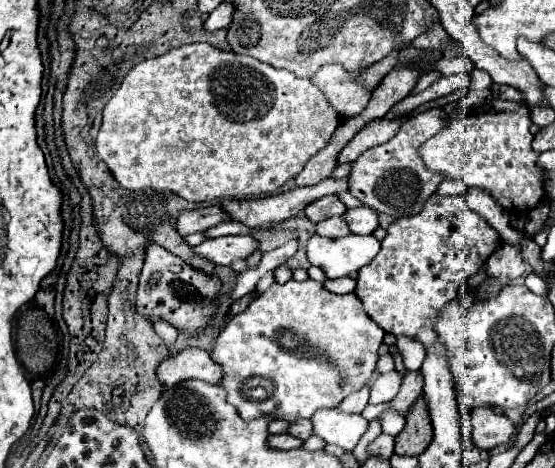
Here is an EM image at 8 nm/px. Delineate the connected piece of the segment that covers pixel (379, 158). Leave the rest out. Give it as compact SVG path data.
M439 107L429 109L425 113L417 113L415 117L409 117L391 141L387 141L385 145L367 149L363 155L359 155L353 161L353 169L349 173L349 193L355 195L363 205L379 213L391 215L393 219L411 217L419 213L427 197L431 197L431 193L437 191L437 185L443 181L443 177L427 171L417 149L431 135L439 133L447 125L447 121L449 121L447 113Z

